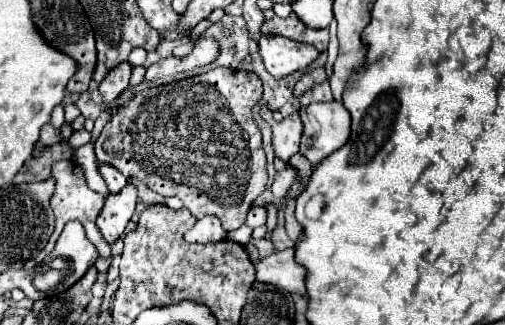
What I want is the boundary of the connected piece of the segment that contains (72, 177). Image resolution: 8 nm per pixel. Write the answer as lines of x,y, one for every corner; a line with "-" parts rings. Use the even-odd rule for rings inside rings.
74,159
54,161
54,163
52,163
52,177
56,179
56,191
54,191
54,195
52,195
52,209
54,209
54,215
56,215
56,229
54,229
54,233
52,233
52,237
50,237
48,245
46,245
46,249
43,249
45,255
49,255
52,252
56,241
58,241
58,237
60,237
60,233
62,233
62,229
64,229
64,225
66,225
68,221
80,221
80,223
84,225
84,231
86,231
88,241
96,247
98,257
110,257
110,255
112,255
112,253
110,253
110,247
108,247
108,243
100,237
100,231
98,231
98,227
96,227
96,217
98,217
98,213
100,213
102,207
104,207
104,197
102,197
100,193
92,191
92,189
86,185
84,171
82,171
82,167
80,167

